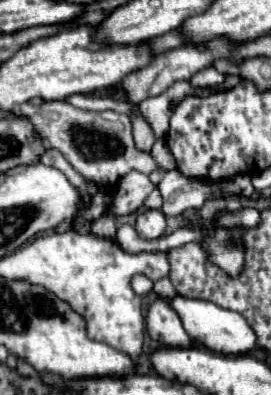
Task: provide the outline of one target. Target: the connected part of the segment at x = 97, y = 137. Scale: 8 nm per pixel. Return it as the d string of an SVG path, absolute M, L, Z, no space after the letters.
M44 101L40 107L22 103L18 111L28 115L46 145L50 143L52 149L58 149L86 181L92 181L98 187L114 187L130 171L148 175L156 169L152 155L134 145L132 121L128 115L116 111L84 111L68 101Z

